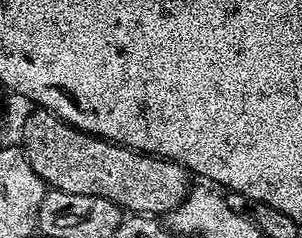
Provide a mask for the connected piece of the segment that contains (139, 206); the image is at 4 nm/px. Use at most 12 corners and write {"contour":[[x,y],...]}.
{"contour":[[24,119],[24,156],[51,190],[167,216],[190,172],[86,133]]}

